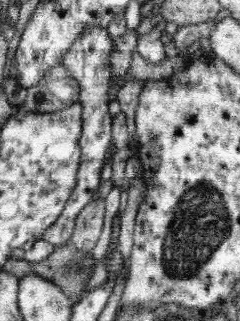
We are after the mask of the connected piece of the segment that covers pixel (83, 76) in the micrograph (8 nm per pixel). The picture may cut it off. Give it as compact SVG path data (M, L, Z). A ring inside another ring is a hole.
M87 25L82 33L74 38L69 50L61 57L60 66L64 66L70 76L74 78L80 89L79 101L82 106L82 133L80 136L80 149L81 149L81 164L77 170L77 184L69 196L67 205L64 207L61 217L50 227L45 235L42 235L41 240L49 242L53 247L57 248L67 244L73 230L75 230L75 220L79 216L79 212L92 203L92 198L96 194L97 188L101 178L101 170L106 163L107 149L110 147L112 141L112 122L113 117L109 113L109 103L112 99L114 89L120 87L127 82L136 80L131 72L127 71L120 77L113 79L111 73L111 52L115 48L115 41L109 35L107 28L97 27L95 25Z

